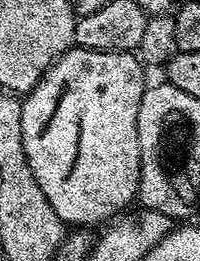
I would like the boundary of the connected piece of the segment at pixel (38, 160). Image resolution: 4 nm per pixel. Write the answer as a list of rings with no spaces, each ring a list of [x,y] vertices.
[[[79,47],[69,48],[68,52],[60,54],[52,66],[44,72],[39,83],[23,98],[22,143],[25,147],[26,159],[32,168],[34,179],[37,180],[42,194],[49,200],[61,220],[72,227],[92,227],[99,221],[107,222],[115,218],[125,207],[131,206],[137,200],[140,187],[140,144],[138,143],[138,107],[142,103],[142,95],[146,88],[144,82],[145,66],[135,52],[107,53]]]

